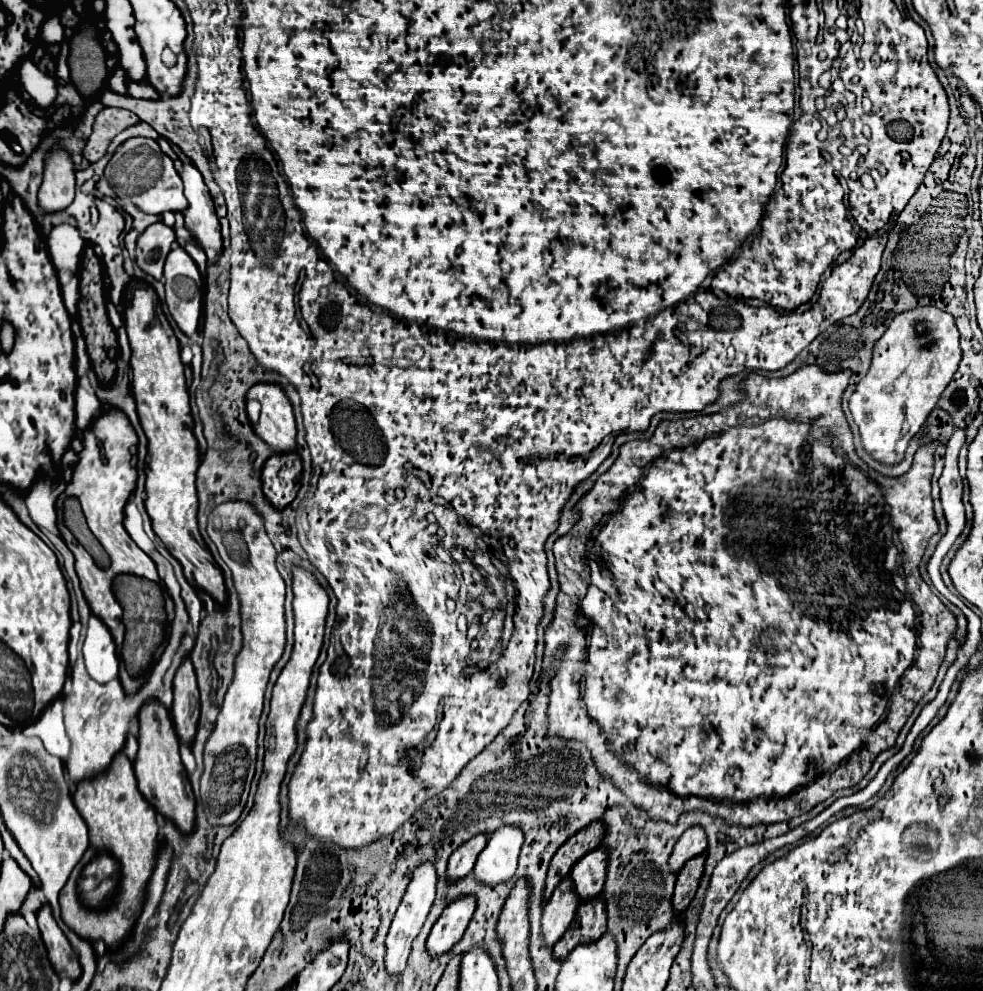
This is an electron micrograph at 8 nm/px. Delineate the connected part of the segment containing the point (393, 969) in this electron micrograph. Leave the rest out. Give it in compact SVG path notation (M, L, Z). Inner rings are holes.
M422 862L412 872L410 884L406 888L406 894L402 898L402 904L398 906L398 912L396 912L394 920L392 920L392 926L390 926L390 932L388 932L388 938L386 938L386 970L390 974L398 974L398 972L404 970L408 954L410 954L412 940L418 936L418 932L420 932L428 912L430 912L430 906L434 902L436 884L438 884L438 874L436 874L436 866L432 862Z

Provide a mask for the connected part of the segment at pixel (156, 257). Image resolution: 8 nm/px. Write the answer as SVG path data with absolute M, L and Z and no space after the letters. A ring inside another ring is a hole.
M156 222L144 230L136 242L136 264L152 278L162 278L162 268L168 252L172 250L176 236L174 230L162 222Z

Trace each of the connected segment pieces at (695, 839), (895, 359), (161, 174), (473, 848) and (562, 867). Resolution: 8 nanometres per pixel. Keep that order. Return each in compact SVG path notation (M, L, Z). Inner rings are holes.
M690 826L690 828L678 838L678 842L676 842L676 846L674 846L674 852L672 852L672 856L670 856L670 868L672 868L672 872L678 872L680 866L682 866L686 860L702 854L702 852L706 850L706 846L708 846L708 842L706 842L706 832L704 832L704 828L702 828L702 826Z
M918 306L918 308L906 310L906 312L898 314L888 324L882 338L874 344L872 364L870 364L866 376L856 384L856 390L850 396L850 412L854 416L854 422L860 428L862 448L876 462L886 464L886 466L894 466L904 460L904 452L906 452L908 442L922 428L928 414L936 408L940 394L944 392L944 388L950 384L952 376L956 374L960 354L962 354L960 334L954 324L954 318L936 306ZM918 322L924 322L928 326L928 334L924 334L922 338L916 336L916 332L914 332L914 326Z
M130 138L128 142L124 142L110 158L104 176L116 196L120 196L122 200L130 200L146 214L184 212L188 206L182 192L182 180L174 168L174 162L166 154L160 154L158 144L150 138Z
M476 834L474 838L470 838L470 842L464 842L464 846L458 846L458 850L454 850L454 854L448 860L448 878L458 880L468 872L472 872L474 862L478 854L484 850L486 842L488 842L486 834Z
M592 822L590 826L586 826L586 830L580 830L578 834L570 836L566 844L562 844L558 848L558 852L554 854L550 868L548 868L548 876L546 876L546 890L544 890L544 898L548 900L554 892L554 888L562 882L562 878L566 878L572 870L572 866L588 852L596 850L602 844L602 838L606 836L606 826L602 826L602 822Z

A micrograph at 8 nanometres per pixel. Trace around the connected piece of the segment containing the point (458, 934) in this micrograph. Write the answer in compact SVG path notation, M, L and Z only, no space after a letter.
M470 894L450 902L436 920L436 924L432 926L432 932L428 936L428 952L432 956L448 952L458 942L458 938L462 938L474 910L476 910L476 898Z

